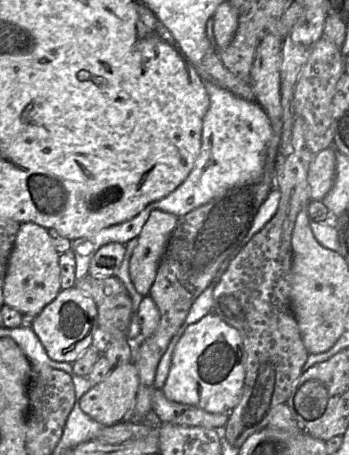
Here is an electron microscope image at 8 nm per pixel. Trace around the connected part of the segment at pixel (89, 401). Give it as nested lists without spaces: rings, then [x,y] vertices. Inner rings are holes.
[[[132,361],[119,365],[81,397],[80,407],[103,426],[127,421],[138,387],[139,374],[136,365]]]

